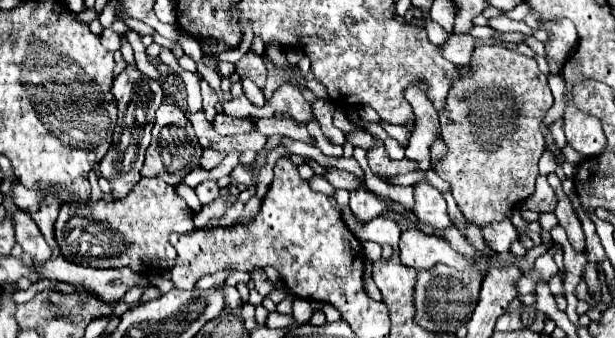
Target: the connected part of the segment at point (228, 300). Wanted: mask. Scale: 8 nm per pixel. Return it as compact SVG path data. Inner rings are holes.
M219 284L217 288L223 288L223 292L225 292L225 308L231 308L231 310L241 308L241 294L239 294L239 290L235 286Z

